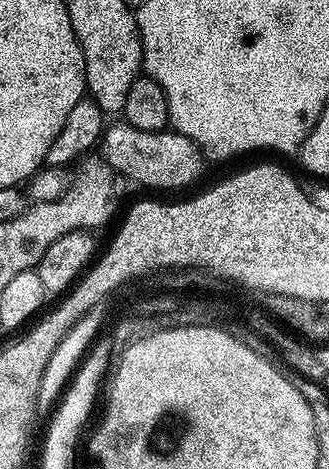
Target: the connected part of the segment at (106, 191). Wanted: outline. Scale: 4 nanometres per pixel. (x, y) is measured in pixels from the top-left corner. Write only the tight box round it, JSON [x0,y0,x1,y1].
[16,161,116,269]

